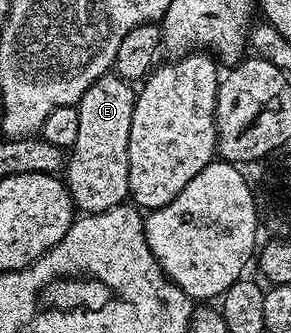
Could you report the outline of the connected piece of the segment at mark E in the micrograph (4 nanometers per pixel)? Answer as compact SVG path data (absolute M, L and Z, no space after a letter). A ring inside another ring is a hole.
M109 73L98 77L78 104L78 141L70 149L66 170L62 178L69 184L68 192L77 212L97 215L111 207L119 207L129 198L127 178L121 177L128 170L128 146L130 145L130 121L134 117L137 88L120 75Z

